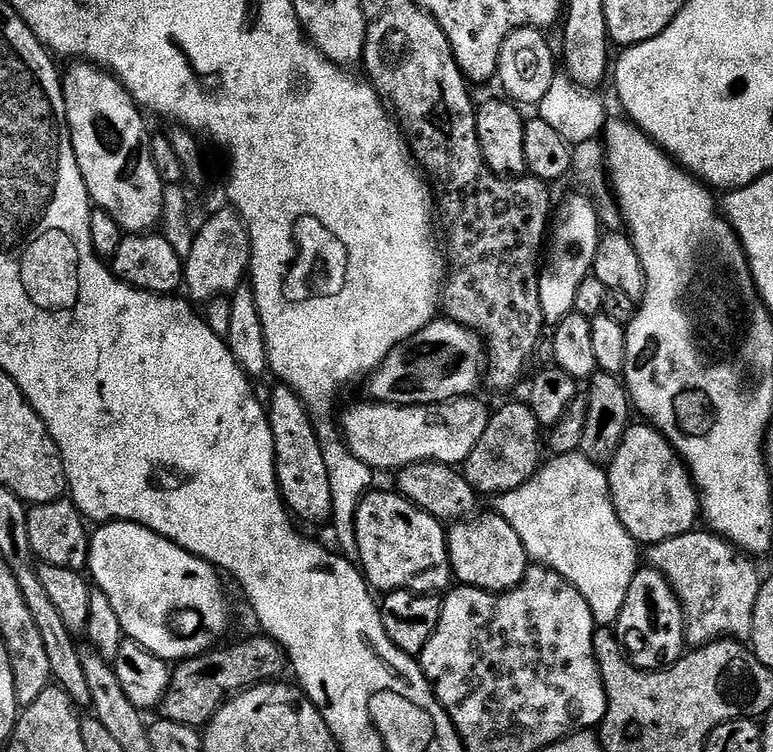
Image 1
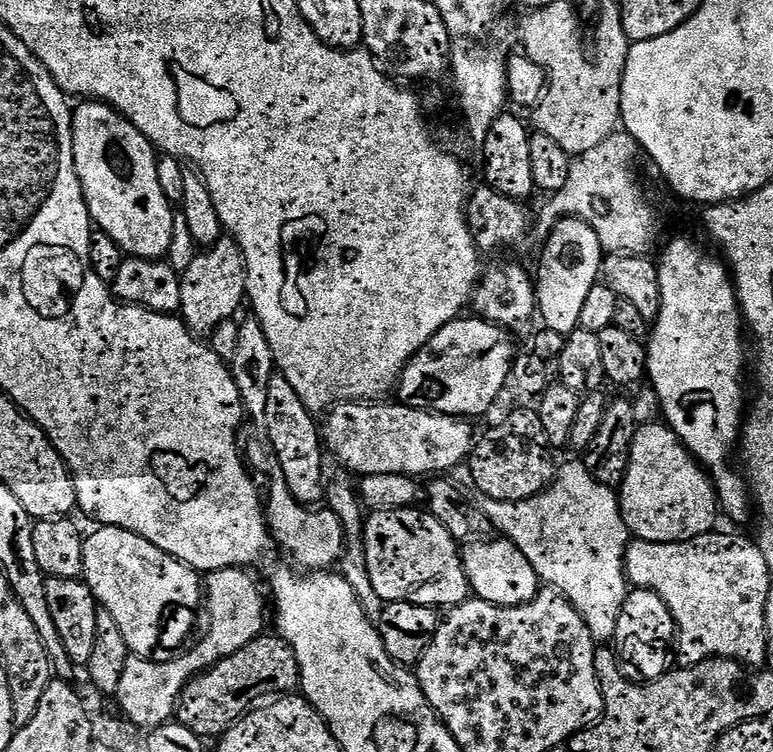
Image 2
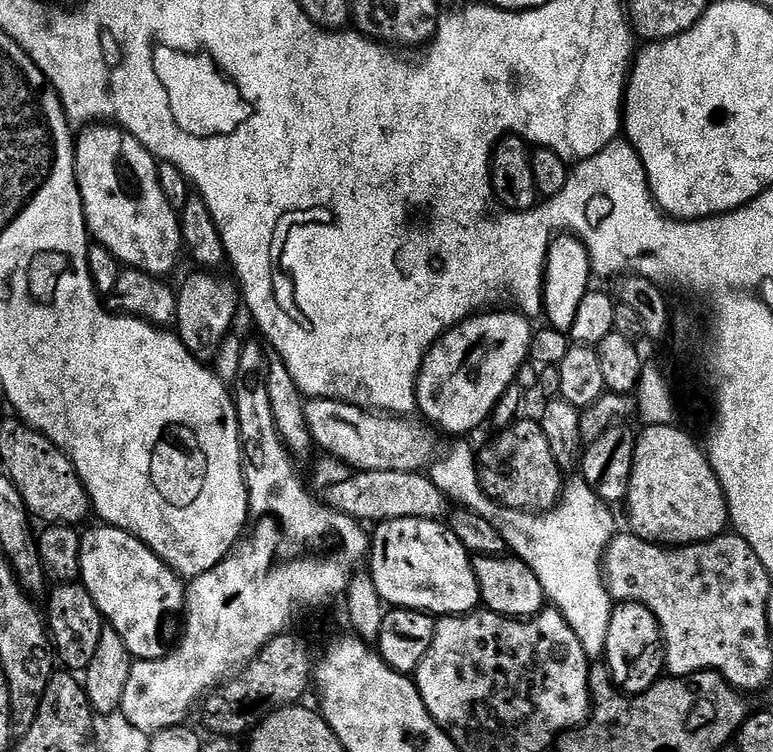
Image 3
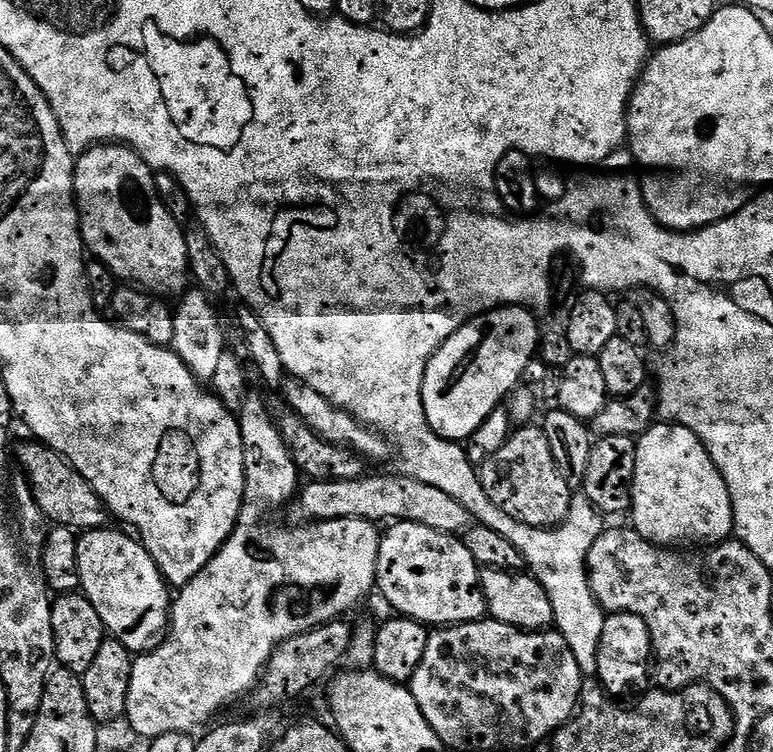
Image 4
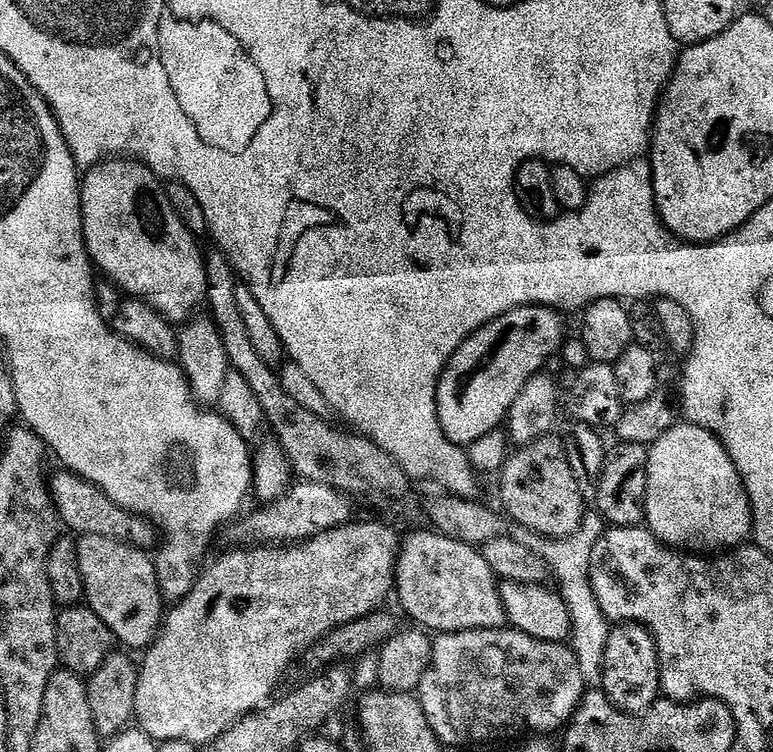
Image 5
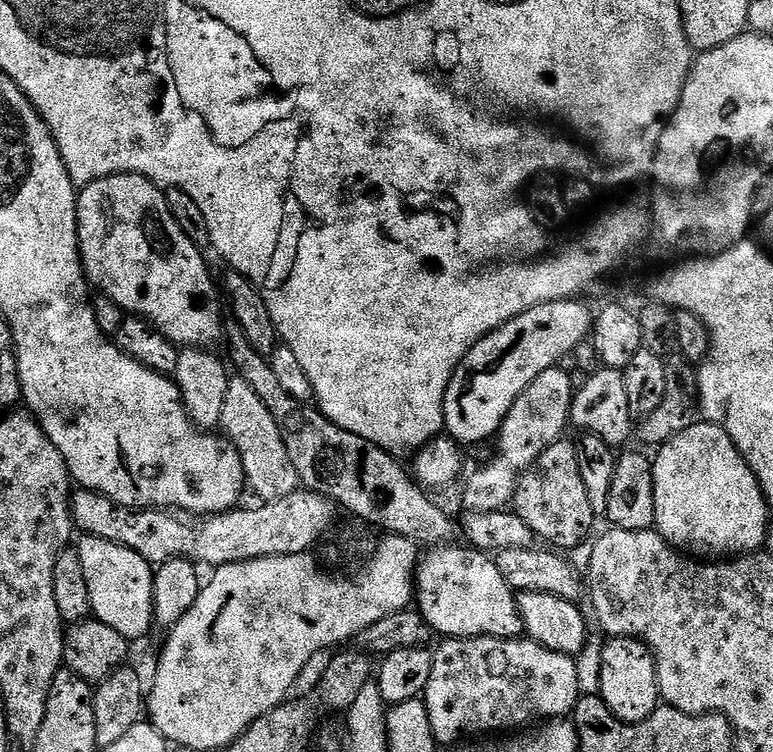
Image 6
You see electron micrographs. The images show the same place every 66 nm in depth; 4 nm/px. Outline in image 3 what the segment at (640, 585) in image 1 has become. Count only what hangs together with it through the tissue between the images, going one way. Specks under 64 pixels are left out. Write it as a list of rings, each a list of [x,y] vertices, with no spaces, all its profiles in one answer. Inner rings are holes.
[[[620,602],[613,607],[603,655],[612,671],[611,683],[625,694],[639,694],[644,691],[646,682],[661,679],[662,625],[646,604]]]

